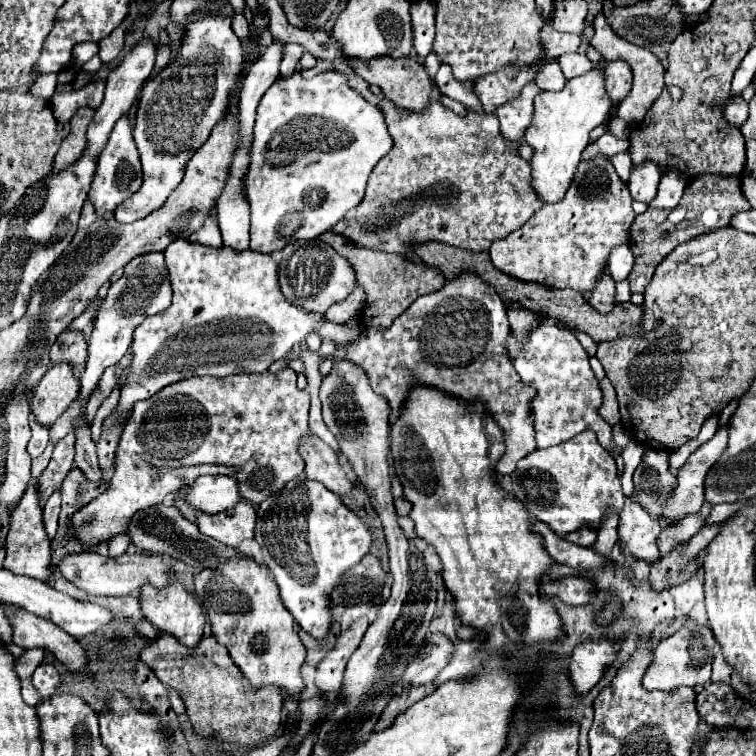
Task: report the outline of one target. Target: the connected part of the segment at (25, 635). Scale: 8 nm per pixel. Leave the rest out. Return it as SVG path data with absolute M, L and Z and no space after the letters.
M3 604L5 616L13 626L13 642L21 648L45 648L57 656L61 664L71 670L83 670L87 666L87 658L83 648L75 642L73 636L59 630L49 620L43 620L19 606Z

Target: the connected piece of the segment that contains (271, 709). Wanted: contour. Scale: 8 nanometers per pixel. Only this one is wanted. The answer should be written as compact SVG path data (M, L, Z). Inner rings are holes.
M159 632L141 650L139 658L141 662L147 662L151 672L155 672L163 684L179 692L197 734L209 736L211 732L219 732L221 740L239 744L261 744L277 734L283 706L281 690L277 686L253 688L231 660L227 648L223 648L213 634L203 634L197 646L185 648L175 636ZM179 684L183 684L187 692L183 692Z

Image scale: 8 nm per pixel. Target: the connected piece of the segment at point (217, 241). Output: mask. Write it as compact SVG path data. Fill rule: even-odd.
M211 216L205 220L203 226L190 237L192 242L209 245L213 248L219 248L223 244L221 234L219 234L219 227L217 218Z

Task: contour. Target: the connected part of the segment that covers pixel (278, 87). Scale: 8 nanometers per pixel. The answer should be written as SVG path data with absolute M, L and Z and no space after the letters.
M295 70L289 78L279 76L263 94L253 128L245 196L251 210L251 252L273 254L293 240L313 240L331 230L351 208L363 200L367 178L379 158L391 150L391 136L379 108L363 100L341 76L315 76L303 80Z

